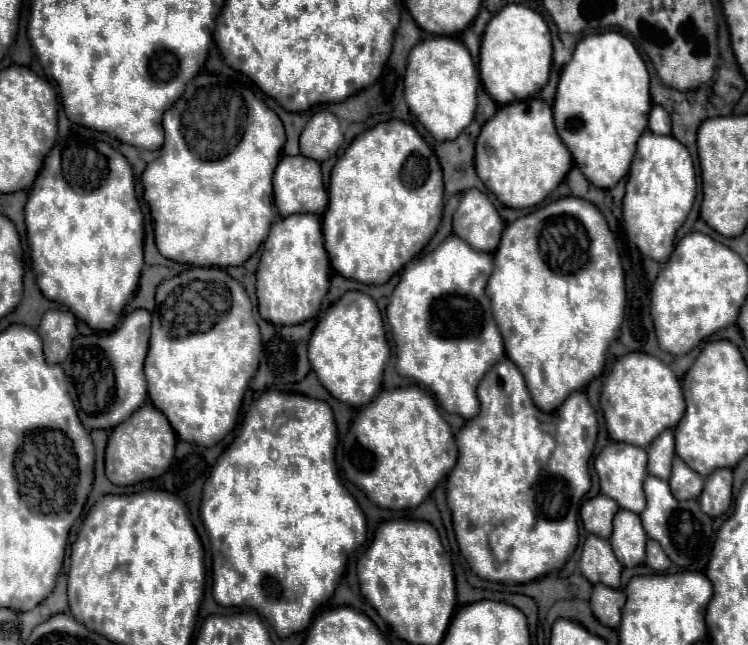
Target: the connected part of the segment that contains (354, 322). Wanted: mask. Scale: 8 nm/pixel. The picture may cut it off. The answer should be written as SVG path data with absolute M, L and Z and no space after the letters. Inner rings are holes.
M356 290L346 292L320 316L308 342L308 360L322 386L340 402L356 408L368 404L382 388L386 356L390 356L390 346L386 344L380 310L368 294Z

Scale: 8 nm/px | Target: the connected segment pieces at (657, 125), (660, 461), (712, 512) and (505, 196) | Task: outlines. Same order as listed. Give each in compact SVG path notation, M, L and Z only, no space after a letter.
M654 106L648 118L648 130L656 134L670 134L670 118L662 106Z
M664 430L650 446L648 446L648 474L658 476L662 480L670 478L670 464L674 458L674 432Z
M720 468L704 480L700 508L708 516L716 518L730 508L730 502L732 502L732 470Z
M528 98L526 102L512 102L508 106L502 106L496 116L482 126L480 136L476 140L474 162L484 186L508 208L532 208L540 204L572 168L572 156L562 144L552 122L552 108L540 98Z

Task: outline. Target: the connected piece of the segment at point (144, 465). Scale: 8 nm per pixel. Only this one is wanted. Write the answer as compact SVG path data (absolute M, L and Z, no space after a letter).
M152 404L138 408L128 420L112 428L106 446L106 478L112 484L128 486L140 480L152 480L162 476L174 459L176 434L166 416Z

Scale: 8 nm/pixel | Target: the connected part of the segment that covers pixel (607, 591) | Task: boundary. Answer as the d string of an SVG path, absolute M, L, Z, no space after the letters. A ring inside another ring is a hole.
M596 584L592 590L590 608L602 624L606 624L610 628L618 628L620 620L622 620L624 600L626 600L626 596L622 590L608 588L604 584Z

